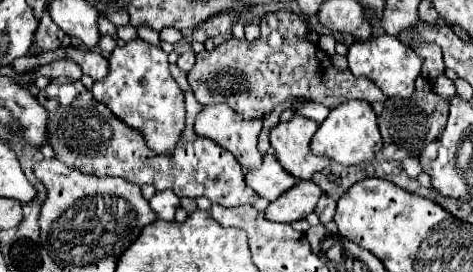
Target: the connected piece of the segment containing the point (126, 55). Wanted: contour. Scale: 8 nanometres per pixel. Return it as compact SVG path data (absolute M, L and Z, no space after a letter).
M140 38L125 47L115 47L109 57L109 75L103 81L95 81L91 93L97 101L109 105L113 115L117 115L123 123L139 129L155 153L171 151L179 141L185 127L183 91L169 75L168 55L160 47Z

